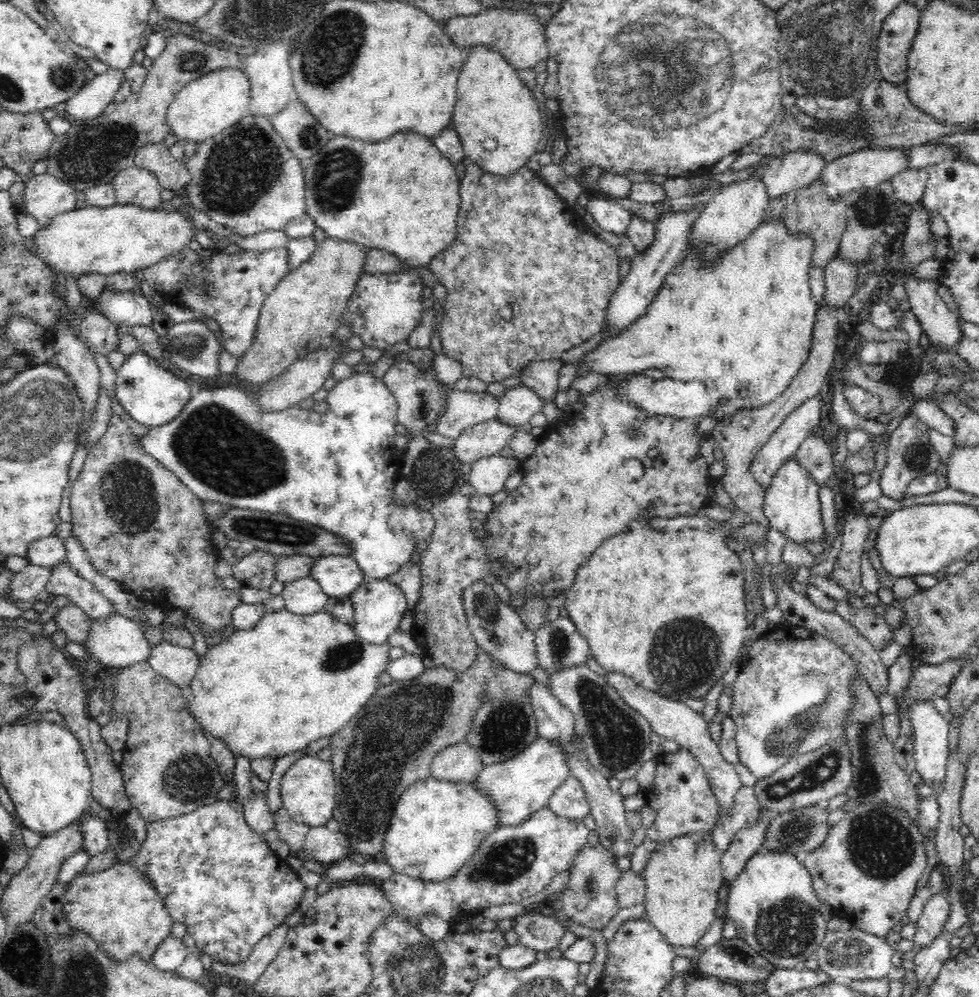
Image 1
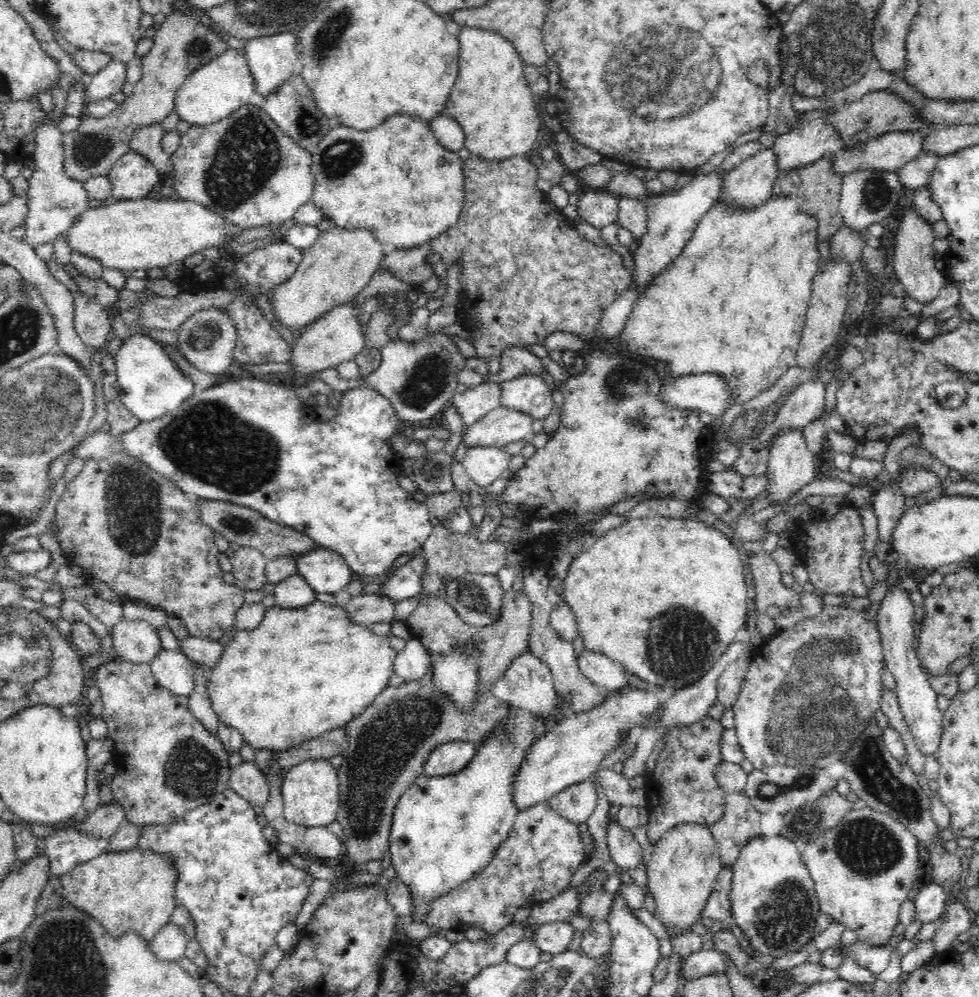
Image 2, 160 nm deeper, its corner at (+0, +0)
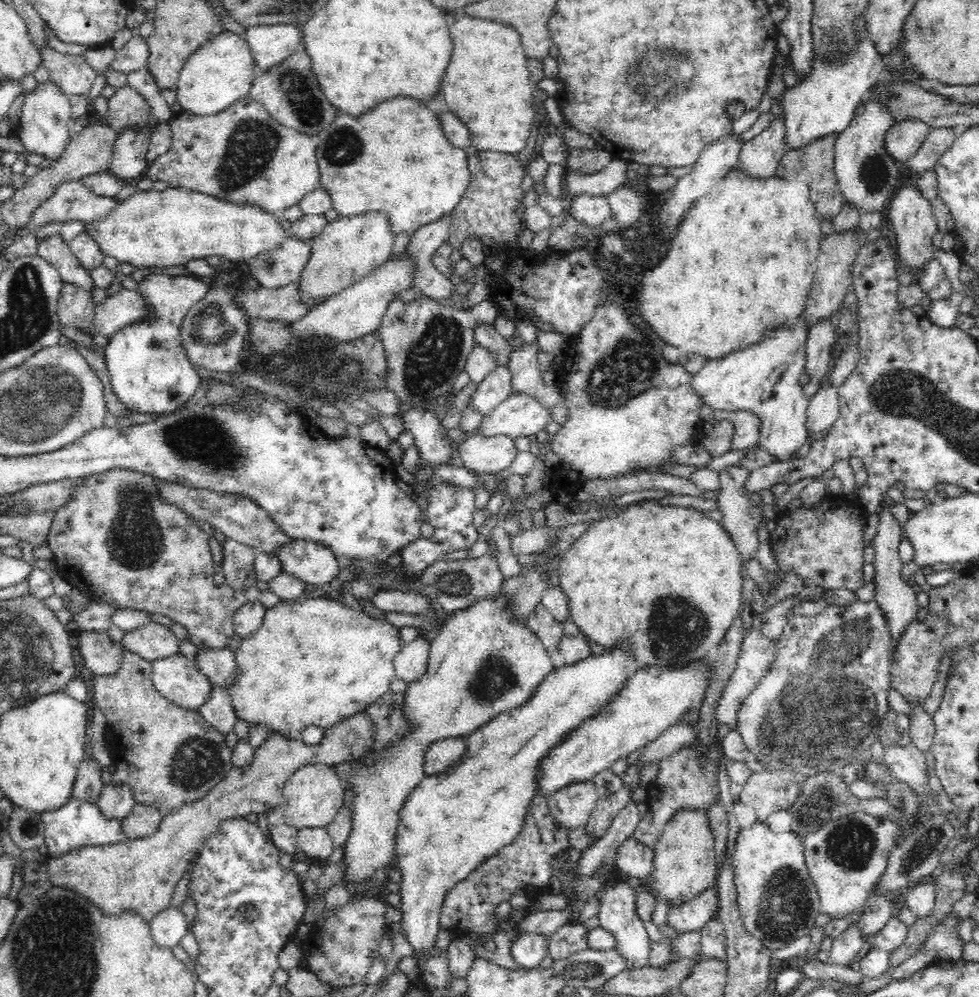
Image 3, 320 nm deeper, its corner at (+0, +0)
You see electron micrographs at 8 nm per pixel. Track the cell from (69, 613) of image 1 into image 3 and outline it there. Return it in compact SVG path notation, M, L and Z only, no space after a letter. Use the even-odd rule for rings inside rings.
M86 631L79 640L79 648L86 668L94 675L117 675L121 671L125 649L110 639L106 631Z

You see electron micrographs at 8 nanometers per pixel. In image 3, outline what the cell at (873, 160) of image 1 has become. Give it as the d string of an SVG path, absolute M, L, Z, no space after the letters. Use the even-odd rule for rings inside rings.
M919 118L895 120L894 126L886 133L886 151L898 164L909 161L922 147L930 127Z

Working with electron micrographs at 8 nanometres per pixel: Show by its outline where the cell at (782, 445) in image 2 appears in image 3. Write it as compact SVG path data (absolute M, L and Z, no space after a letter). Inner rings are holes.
M802 312L796 324L768 328L758 343L735 349L722 359L707 361L692 380L692 389L713 410L746 411L759 419L759 442L771 460L793 460L792 454L810 437L807 426L809 398L799 384L800 377L806 373L808 334Z

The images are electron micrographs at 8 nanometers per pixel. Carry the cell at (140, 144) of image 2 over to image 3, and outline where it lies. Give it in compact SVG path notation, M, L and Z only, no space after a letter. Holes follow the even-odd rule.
M128 85L115 89L107 100L107 110L99 121L106 122L117 133L128 126L142 126L150 123L149 128L156 128L152 111L146 99Z

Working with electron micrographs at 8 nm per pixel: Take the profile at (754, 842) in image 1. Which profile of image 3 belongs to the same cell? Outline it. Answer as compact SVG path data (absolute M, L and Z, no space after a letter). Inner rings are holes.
M709 888L689 902L670 905L665 928L671 928L676 934L699 931L708 919L717 915L719 915L719 895L717 890Z

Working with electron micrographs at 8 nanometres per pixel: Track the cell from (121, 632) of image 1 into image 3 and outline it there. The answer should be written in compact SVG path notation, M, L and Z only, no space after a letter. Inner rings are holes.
M150 623L138 630L125 633L121 644L146 660L158 660L180 652L180 640L171 628L162 624Z

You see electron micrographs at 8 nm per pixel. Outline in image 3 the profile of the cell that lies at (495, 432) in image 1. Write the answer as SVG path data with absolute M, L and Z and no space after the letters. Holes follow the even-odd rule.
M513 392L488 416L483 418L479 429L482 436L505 434L512 438L532 436L542 430L554 429L550 407L526 393Z

